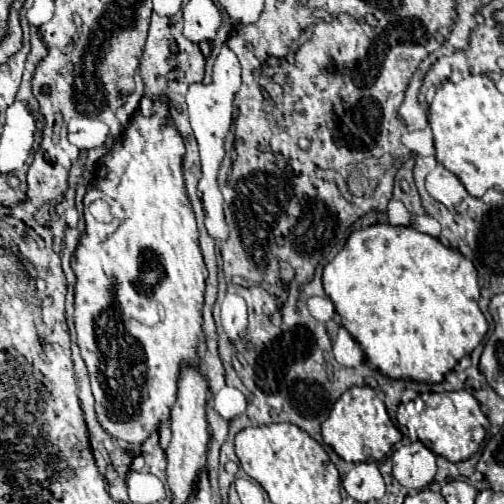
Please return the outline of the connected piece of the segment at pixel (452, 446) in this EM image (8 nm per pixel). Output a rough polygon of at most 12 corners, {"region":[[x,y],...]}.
{"region":[[468,391],[422,393],[399,406],[402,439],[452,463],[490,429]]}

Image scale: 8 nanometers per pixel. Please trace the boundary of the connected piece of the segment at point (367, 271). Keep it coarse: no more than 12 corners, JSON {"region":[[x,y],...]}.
{"region":[[412,227],[354,231],[326,295],[392,379],[482,344],[474,265]]}

